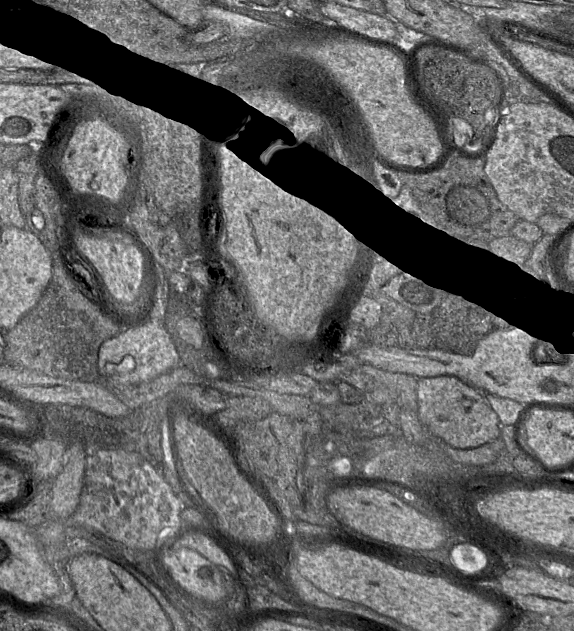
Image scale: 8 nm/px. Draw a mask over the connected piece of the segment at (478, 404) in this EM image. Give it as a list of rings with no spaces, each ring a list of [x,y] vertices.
[[[441,375],[418,379],[418,416],[432,437],[457,449],[472,449],[501,436],[502,424],[486,398],[486,392],[456,376]]]

